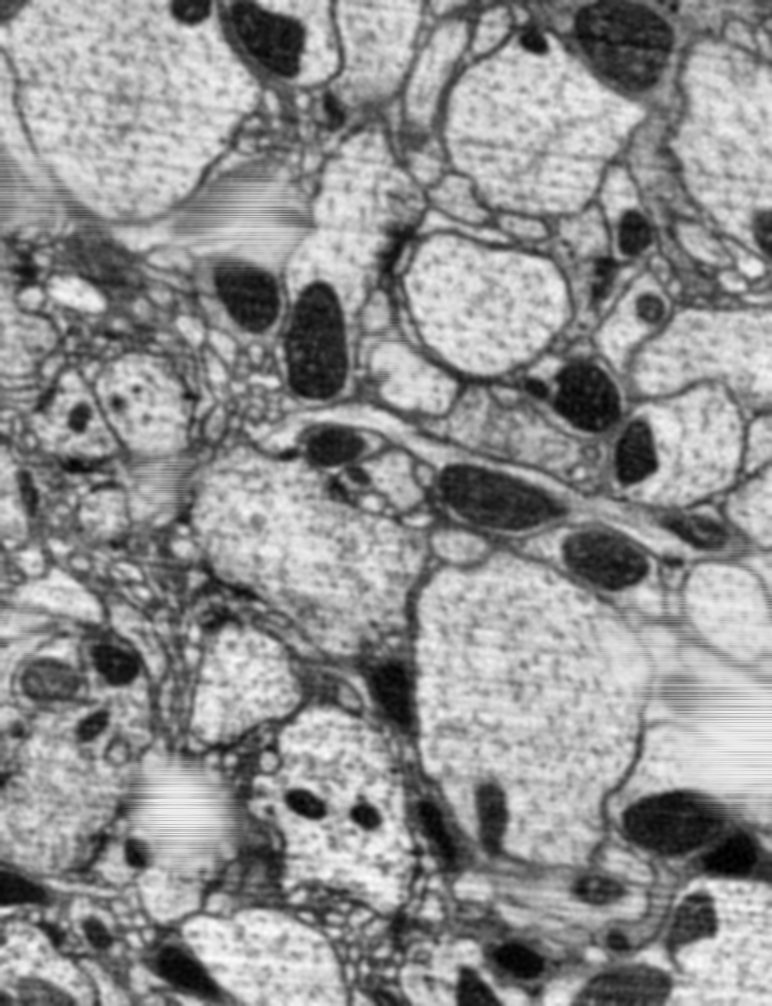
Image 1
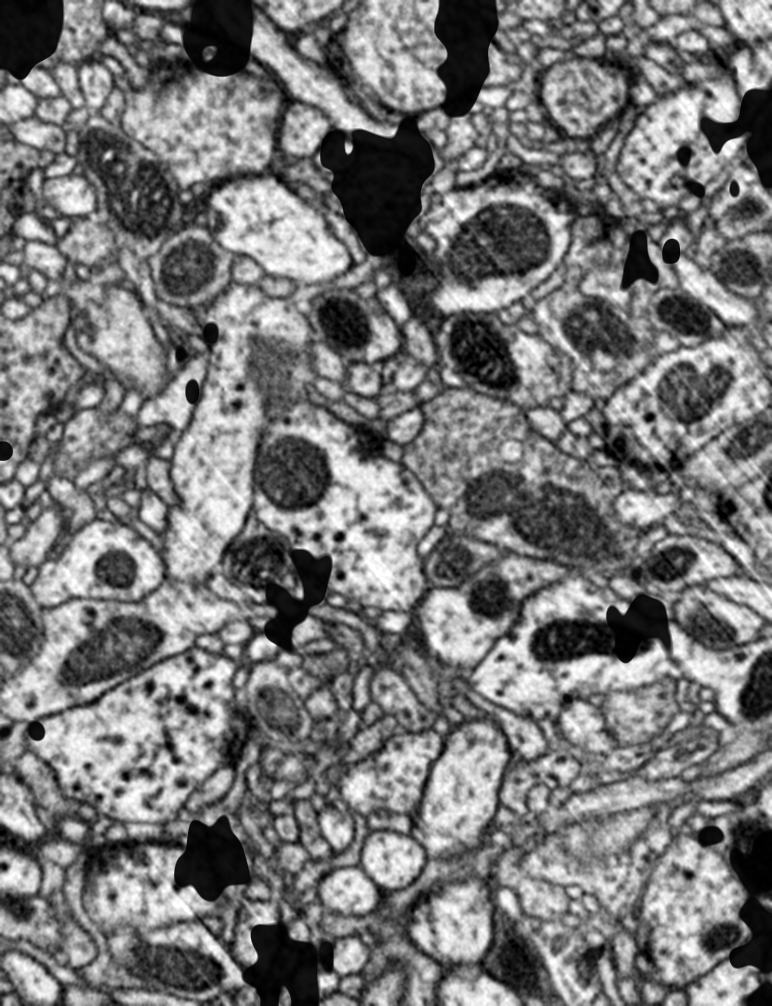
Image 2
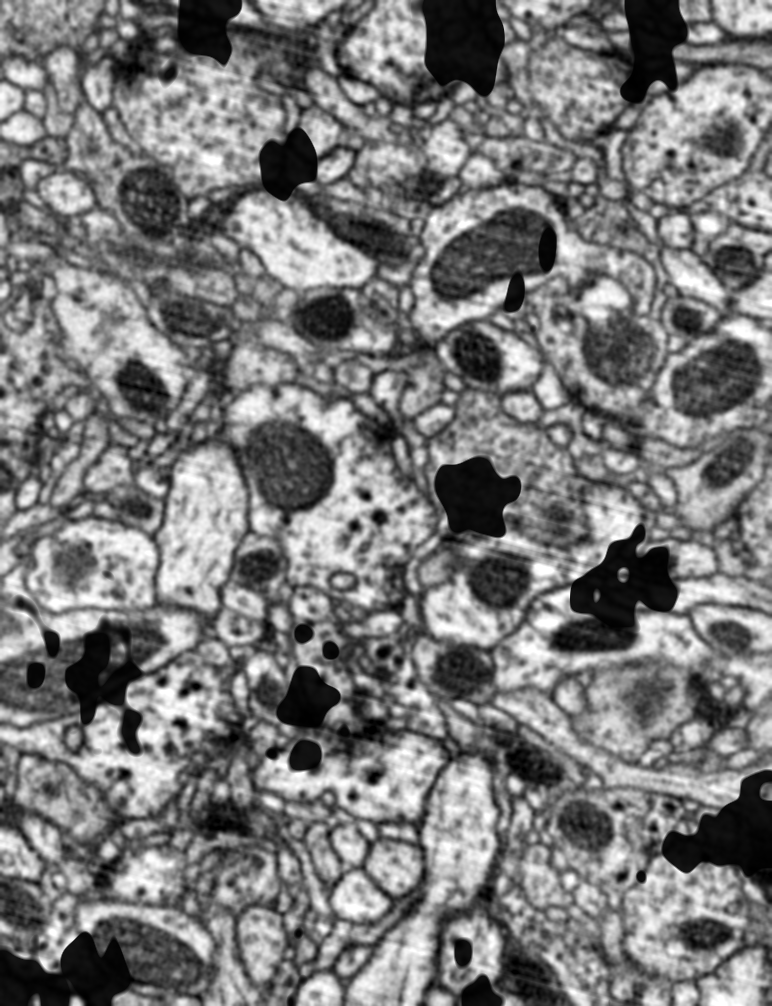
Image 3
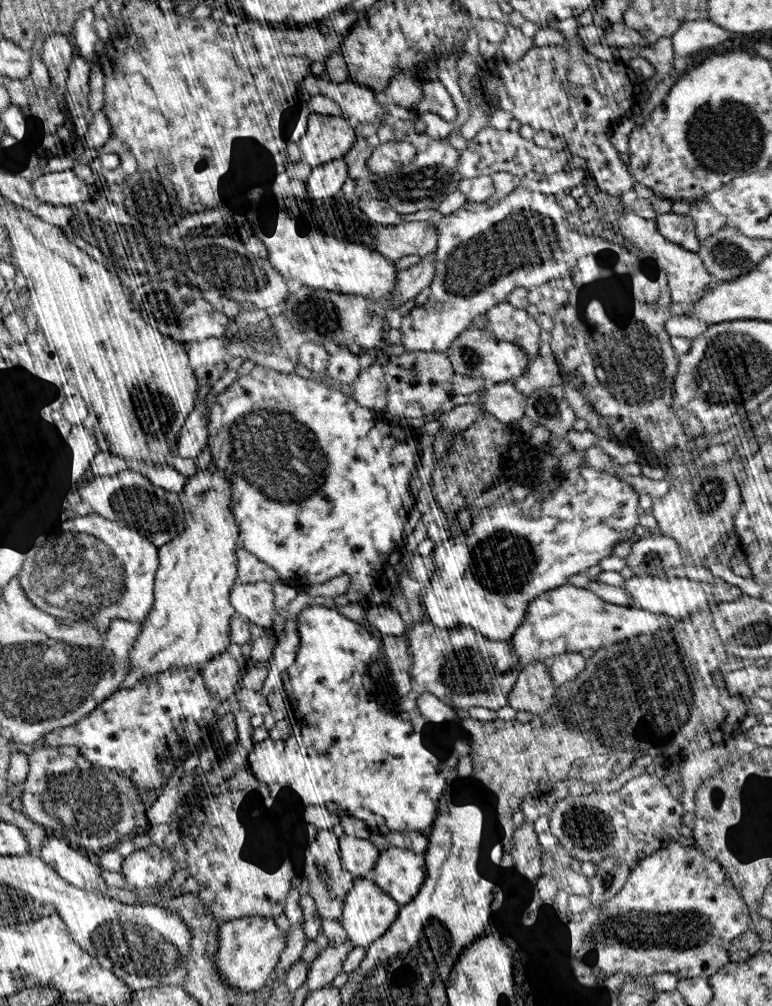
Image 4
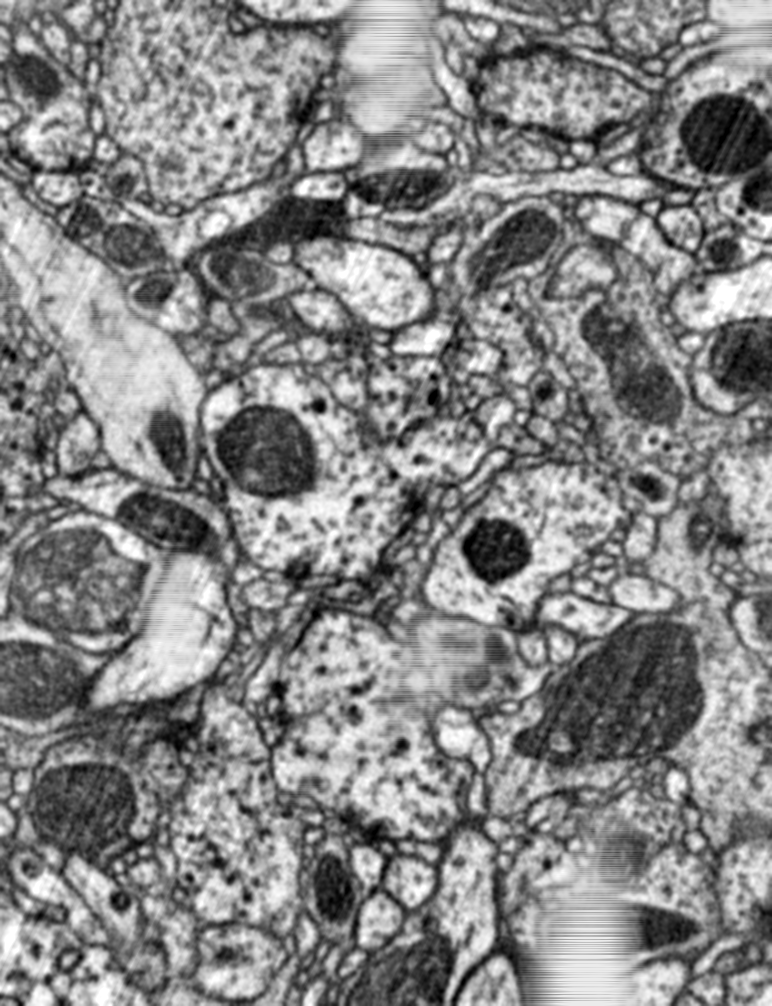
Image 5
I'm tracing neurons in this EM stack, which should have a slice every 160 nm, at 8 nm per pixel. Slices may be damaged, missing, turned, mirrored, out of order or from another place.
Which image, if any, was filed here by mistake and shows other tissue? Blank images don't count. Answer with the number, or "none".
1

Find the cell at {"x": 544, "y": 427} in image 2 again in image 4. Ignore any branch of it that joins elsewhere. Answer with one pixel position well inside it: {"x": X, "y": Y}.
{"x": 503, "y": 401}

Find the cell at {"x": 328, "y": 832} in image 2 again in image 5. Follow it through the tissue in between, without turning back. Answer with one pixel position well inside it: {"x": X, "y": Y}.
{"x": 367, "y": 865}

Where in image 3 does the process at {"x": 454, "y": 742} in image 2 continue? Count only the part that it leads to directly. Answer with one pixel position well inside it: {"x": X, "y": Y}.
{"x": 458, "y": 838}

